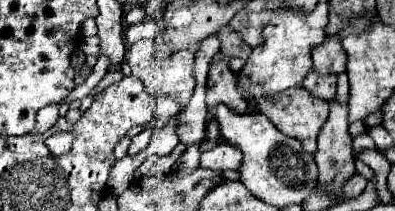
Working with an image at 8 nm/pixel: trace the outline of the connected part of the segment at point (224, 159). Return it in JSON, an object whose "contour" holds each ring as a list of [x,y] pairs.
{"contour":[[[220,145],[210,151],[204,151],[200,155],[200,167],[210,171],[226,171],[226,169],[238,169],[242,163],[240,151],[230,145]]]}

